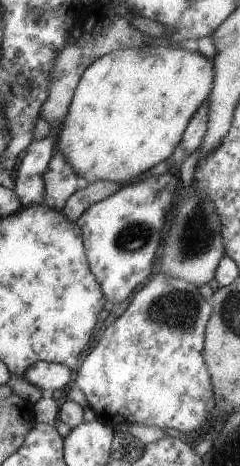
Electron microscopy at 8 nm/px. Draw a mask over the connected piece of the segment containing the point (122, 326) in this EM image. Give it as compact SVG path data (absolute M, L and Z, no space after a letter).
M158 272L149 283L141 286L129 301L123 315L107 326L103 338L83 358L84 364L77 369L77 378L72 386L85 394L96 419L113 427L139 424L173 428L182 433L202 428L210 422L213 412L218 411L203 351L205 324L212 316L211 310L214 310L211 303L207 304L196 285L165 276L163 272Z

